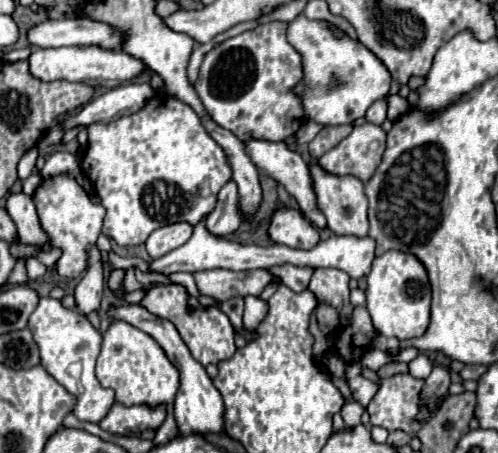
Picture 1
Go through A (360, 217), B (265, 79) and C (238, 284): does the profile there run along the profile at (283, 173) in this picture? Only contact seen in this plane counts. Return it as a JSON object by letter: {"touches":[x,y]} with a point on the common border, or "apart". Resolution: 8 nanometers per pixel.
{"A":{"touches":[315,197]},"B":{"touches":[263,138]},"C":"apart"}

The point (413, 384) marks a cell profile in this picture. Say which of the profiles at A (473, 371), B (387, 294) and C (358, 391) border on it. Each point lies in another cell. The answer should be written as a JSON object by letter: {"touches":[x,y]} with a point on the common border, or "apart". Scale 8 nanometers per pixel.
{"A":"apart","B":"apart","C":{"touches":[371,380]}}

